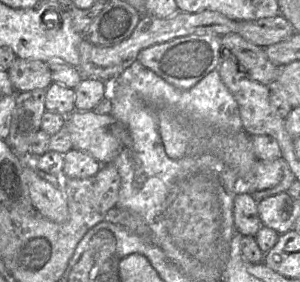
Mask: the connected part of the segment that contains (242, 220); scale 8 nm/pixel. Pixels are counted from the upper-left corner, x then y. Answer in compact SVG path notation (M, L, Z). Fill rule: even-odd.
M238 193L233 201L235 232L241 236L255 237L262 223L258 213L257 201L247 193Z

